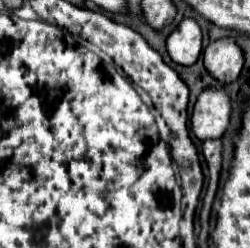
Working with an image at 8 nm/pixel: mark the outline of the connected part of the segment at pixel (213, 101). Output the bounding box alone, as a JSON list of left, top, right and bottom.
[190,86,230,140]

